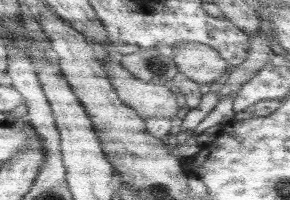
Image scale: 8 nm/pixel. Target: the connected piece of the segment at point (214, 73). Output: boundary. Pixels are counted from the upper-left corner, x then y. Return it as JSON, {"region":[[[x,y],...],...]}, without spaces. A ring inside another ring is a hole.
{"region":[[[178,43],[171,45],[175,53],[178,71],[199,85],[215,85],[217,79],[227,76],[230,67],[219,57],[219,53],[207,45],[199,43]]]}

